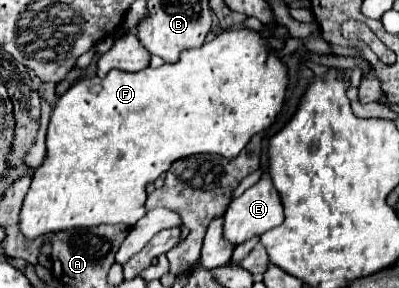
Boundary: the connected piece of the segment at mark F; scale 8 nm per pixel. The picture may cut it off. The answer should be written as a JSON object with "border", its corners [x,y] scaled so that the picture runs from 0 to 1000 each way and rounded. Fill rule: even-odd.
{"border":[[[579,97],[579,104],[559,104],[554,118],[544,118],[534,139],[514,146],[499,167],[484,174],[459,174],[454,181],[454,208],[439,222],[409,222],[404,236],[363,236],[353,250],[303,250],[303,243],[278,243],[268,257],[268,271],[203,271],[193,292],[183,292],[143,354],[143,368],[133,375],[128,396],[128,424],[123,424],[123,451],[118,451],[118,556],[108,563],[108,576],[98,590],[88,590],[83,604],[83,632],[78,653],[63,681],[58,701],[58,729],[53,729],[53,757],[48,757],[48,785],[53,806],[68,826],[93,826],[93,819],[113,819],[123,806],[143,806],[143,799],[173,799],[173,792],[213,792],[213,785],[243,785],[243,778],[313,778],[313,785],[338,785],[358,750],[363,750],[363,646],[383,625],[393,625],[404,611],[404,597],[419,597],[424,576],[439,556],[469,549],[469,542],[489,542],[489,535],[549,535],[564,549],[589,549],[619,500],[624,486],[649,465],[654,451],[669,451],[694,396],[709,375],[714,354],[714,313],[719,313],[724,271],[719,271],[719,229],[704,215],[704,201],[674,167],[674,153],[664,146],[664,132],[639,111],[639,104],[619,104],[619,97]]]}

